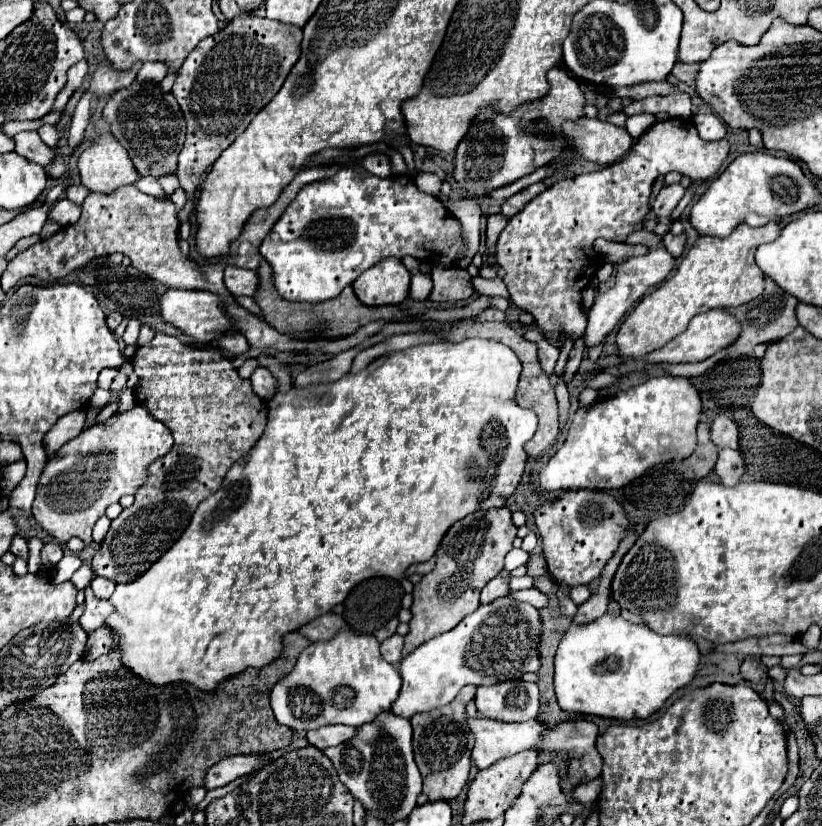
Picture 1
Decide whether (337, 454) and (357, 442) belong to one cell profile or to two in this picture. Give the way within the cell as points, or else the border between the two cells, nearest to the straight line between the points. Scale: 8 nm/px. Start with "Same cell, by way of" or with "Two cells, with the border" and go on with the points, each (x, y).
Same cell, by way of (349, 453)

